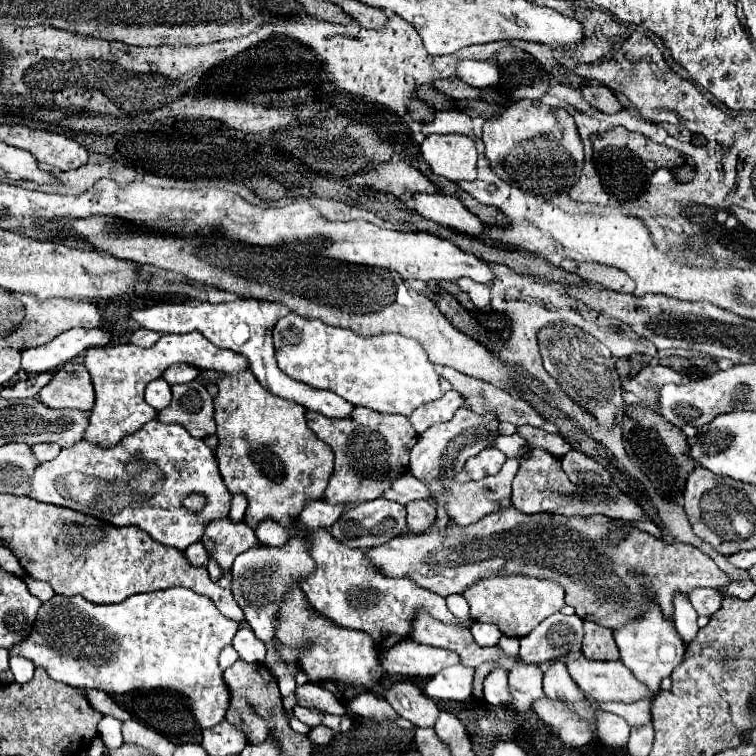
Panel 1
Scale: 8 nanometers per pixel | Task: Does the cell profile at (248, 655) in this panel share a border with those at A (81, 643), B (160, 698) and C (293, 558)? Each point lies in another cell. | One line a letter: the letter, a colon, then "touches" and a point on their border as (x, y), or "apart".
A: touches (235, 633)
B: apart
C: touches (257, 638)

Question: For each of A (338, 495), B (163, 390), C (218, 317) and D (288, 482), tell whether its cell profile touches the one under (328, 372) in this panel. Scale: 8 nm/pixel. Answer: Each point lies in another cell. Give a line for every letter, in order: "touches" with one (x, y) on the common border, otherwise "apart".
A: touches (381, 413)
B: apart
C: touches (294, 378)
D: apart

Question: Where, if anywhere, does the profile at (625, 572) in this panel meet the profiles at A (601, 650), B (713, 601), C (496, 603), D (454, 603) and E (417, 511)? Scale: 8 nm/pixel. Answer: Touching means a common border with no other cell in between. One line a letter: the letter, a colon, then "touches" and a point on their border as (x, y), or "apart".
A: touches (599, 625)
B: touches (703, 587)
C: touches (522, 575)
D: touches (454, 593)
E: touches (422, 531)

